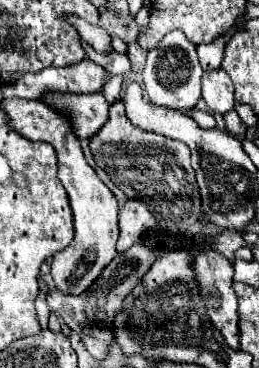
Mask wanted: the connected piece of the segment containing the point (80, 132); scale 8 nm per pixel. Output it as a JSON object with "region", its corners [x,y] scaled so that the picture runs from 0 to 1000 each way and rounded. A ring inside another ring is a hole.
{"region":[[[398,253],[174,258],[174,269],[151,274],[189,285],[197,296],[266,296],[251,313],[266,313],[282,356],[305,378],[344,378],[421,323],[421,280]]]}

